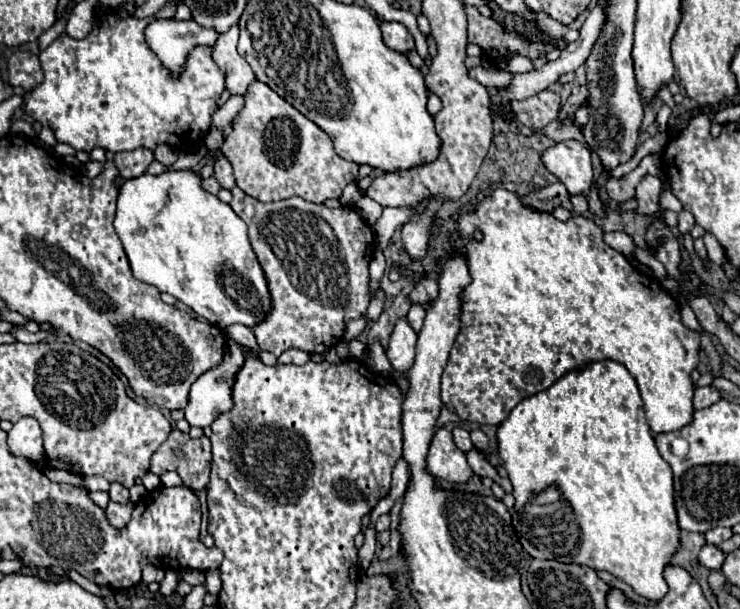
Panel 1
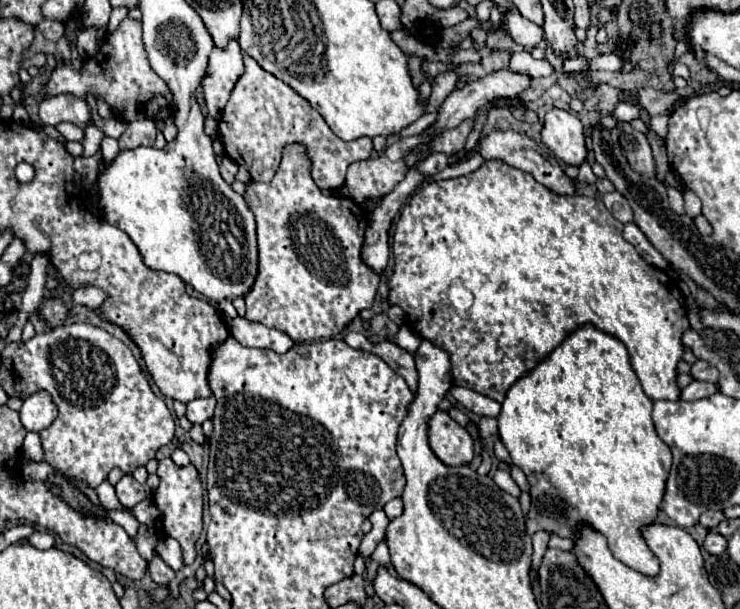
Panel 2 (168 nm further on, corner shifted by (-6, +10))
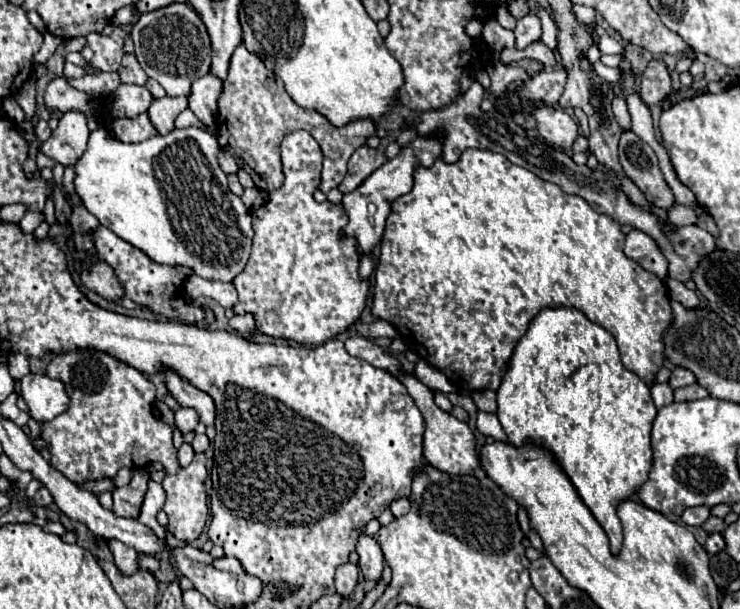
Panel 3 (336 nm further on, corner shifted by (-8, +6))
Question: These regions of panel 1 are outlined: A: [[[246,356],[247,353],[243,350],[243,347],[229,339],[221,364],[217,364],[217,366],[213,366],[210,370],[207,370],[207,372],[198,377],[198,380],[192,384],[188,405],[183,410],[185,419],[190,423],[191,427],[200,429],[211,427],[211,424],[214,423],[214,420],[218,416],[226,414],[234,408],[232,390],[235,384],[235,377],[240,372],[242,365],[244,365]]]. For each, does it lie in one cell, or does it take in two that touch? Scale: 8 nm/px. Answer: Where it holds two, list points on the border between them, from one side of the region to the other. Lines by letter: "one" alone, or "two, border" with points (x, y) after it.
A: one

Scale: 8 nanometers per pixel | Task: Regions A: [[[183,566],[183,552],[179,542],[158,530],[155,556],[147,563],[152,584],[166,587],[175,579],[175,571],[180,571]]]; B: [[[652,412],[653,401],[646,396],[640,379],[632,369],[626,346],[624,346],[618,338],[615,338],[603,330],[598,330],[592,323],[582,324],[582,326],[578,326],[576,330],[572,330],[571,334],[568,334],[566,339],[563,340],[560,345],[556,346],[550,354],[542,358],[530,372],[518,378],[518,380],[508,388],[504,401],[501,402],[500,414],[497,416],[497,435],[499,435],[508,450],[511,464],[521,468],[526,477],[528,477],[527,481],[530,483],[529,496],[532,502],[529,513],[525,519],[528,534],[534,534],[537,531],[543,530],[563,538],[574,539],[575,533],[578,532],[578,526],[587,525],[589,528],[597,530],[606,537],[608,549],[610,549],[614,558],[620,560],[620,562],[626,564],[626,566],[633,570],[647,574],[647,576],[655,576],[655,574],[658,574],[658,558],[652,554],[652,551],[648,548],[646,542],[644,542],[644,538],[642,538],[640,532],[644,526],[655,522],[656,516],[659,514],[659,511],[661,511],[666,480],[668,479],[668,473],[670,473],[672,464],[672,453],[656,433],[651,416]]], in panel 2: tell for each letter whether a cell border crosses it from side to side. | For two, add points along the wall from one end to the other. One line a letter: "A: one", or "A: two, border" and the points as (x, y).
A: two, border (155, 553), (164, 561), (174, 571)
B: one

